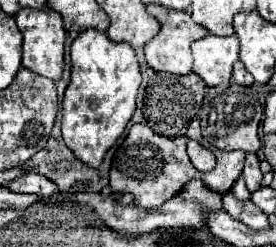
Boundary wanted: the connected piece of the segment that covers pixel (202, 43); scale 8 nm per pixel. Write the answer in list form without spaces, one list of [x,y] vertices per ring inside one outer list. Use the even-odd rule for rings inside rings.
[[[206,34],[204,38],[192,44],[194,54],[194,72],[208,84],[218,86],[228,82],[232,76],[232,66],[238,60],[238,36],[212,36]]]

